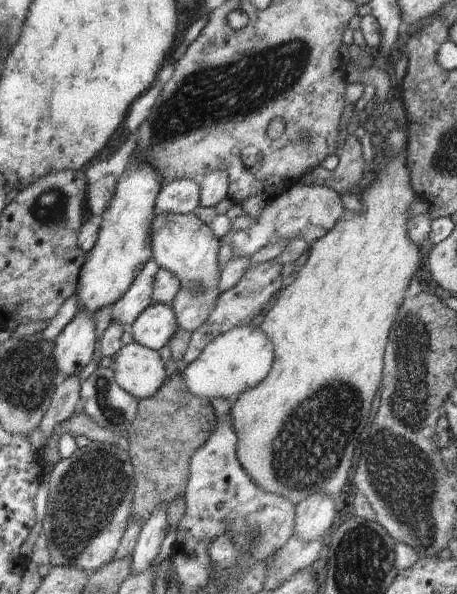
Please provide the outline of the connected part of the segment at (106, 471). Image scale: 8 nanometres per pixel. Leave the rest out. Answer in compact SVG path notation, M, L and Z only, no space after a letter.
M90 441L87 446L78 447L70 458L61 459L54 465L48 479L49 495L42 530L48 539L51 566L73 566L91 574L112 561L122 534L131 520L131 506L136 490L134 474L127 451L98 441Z

